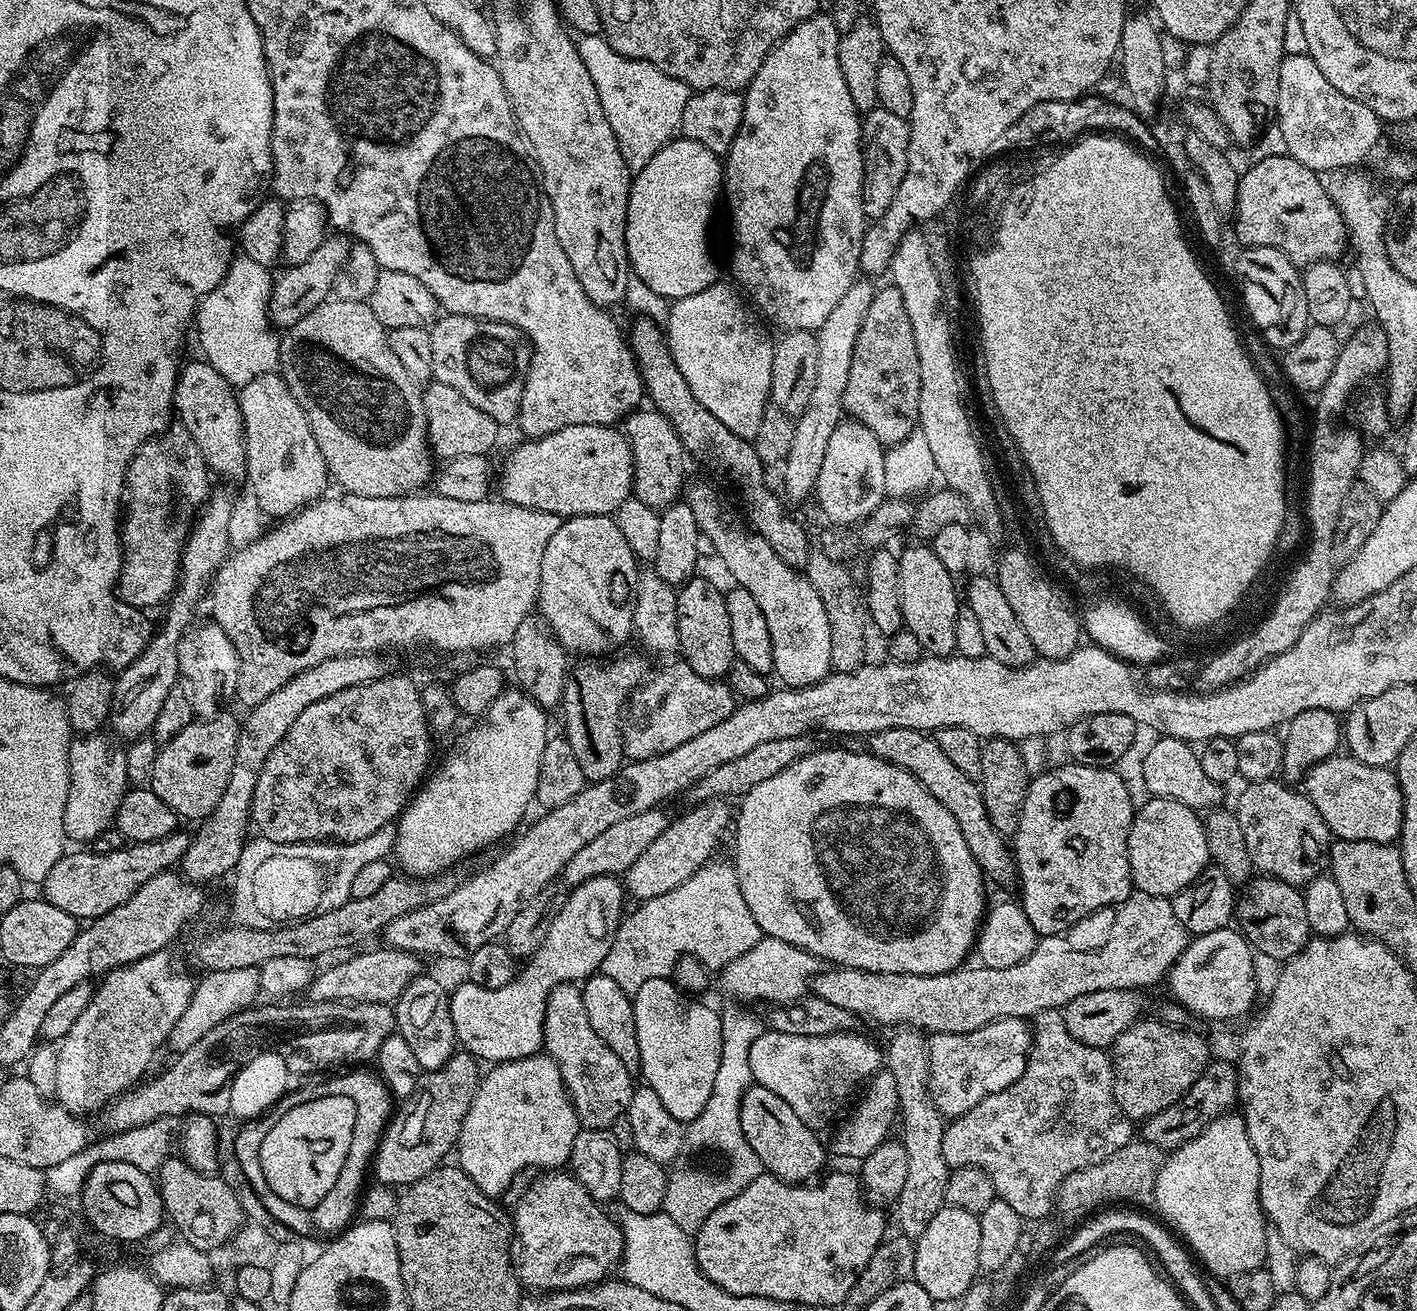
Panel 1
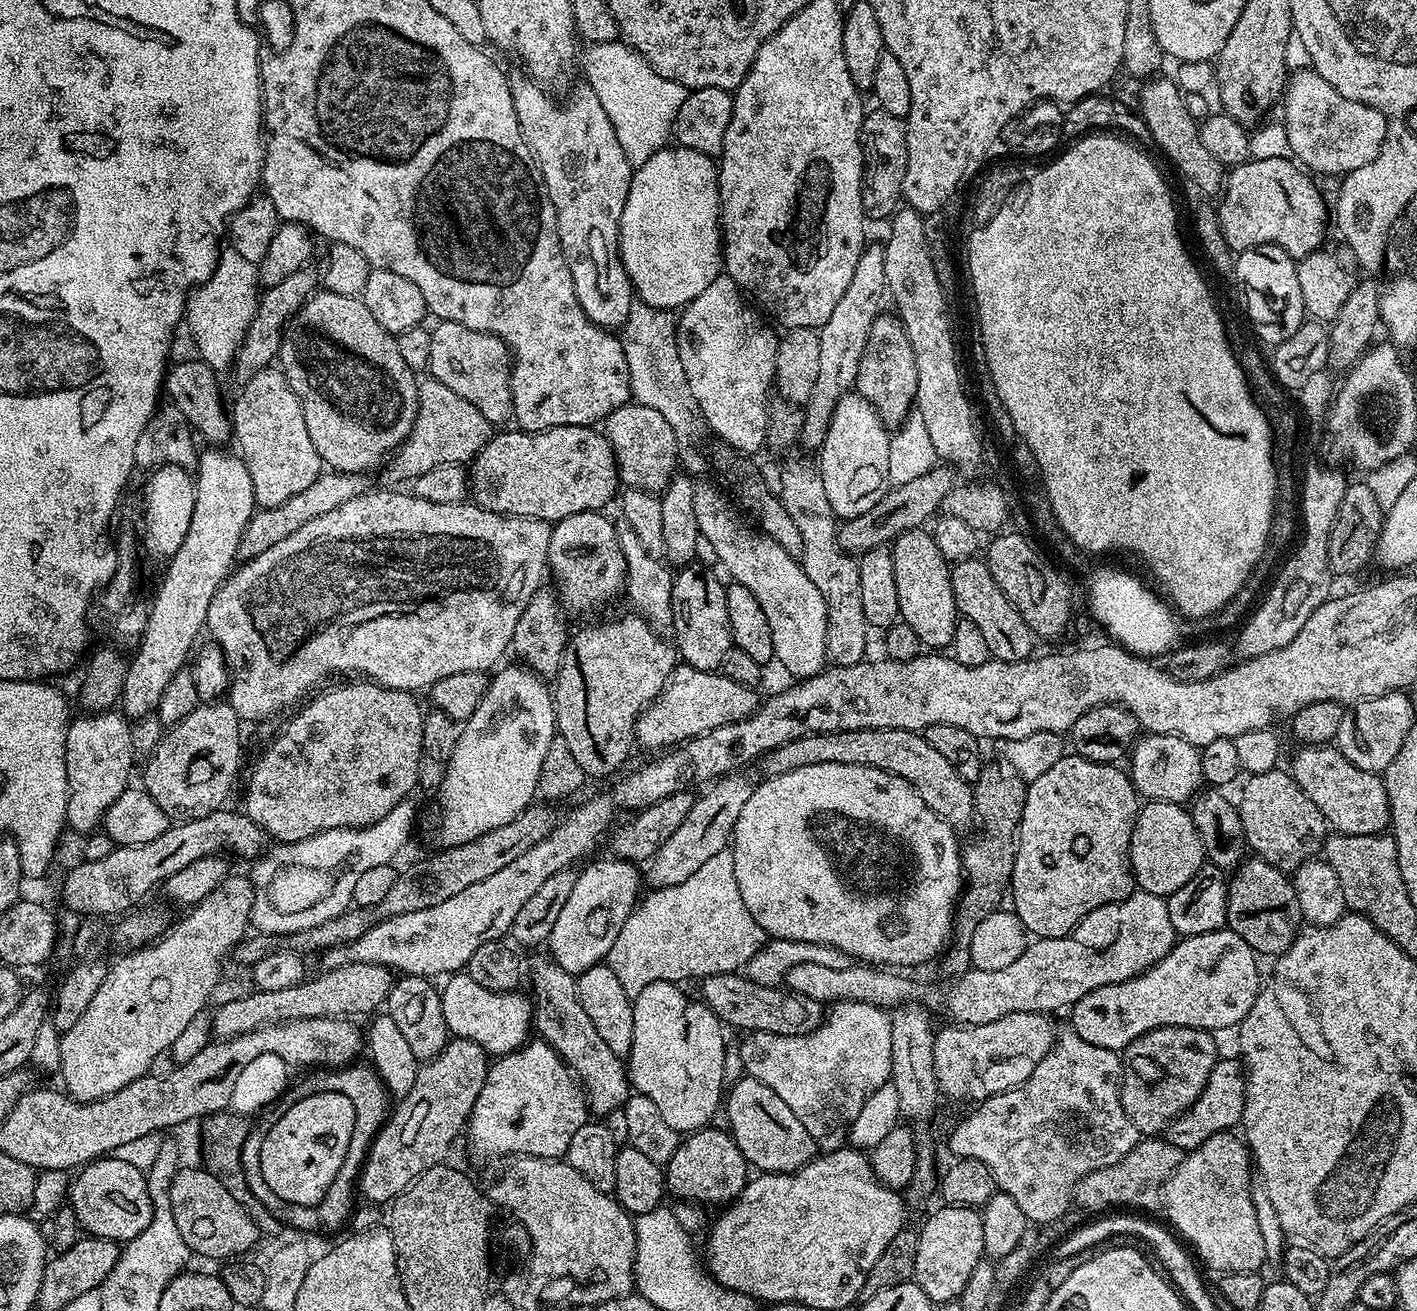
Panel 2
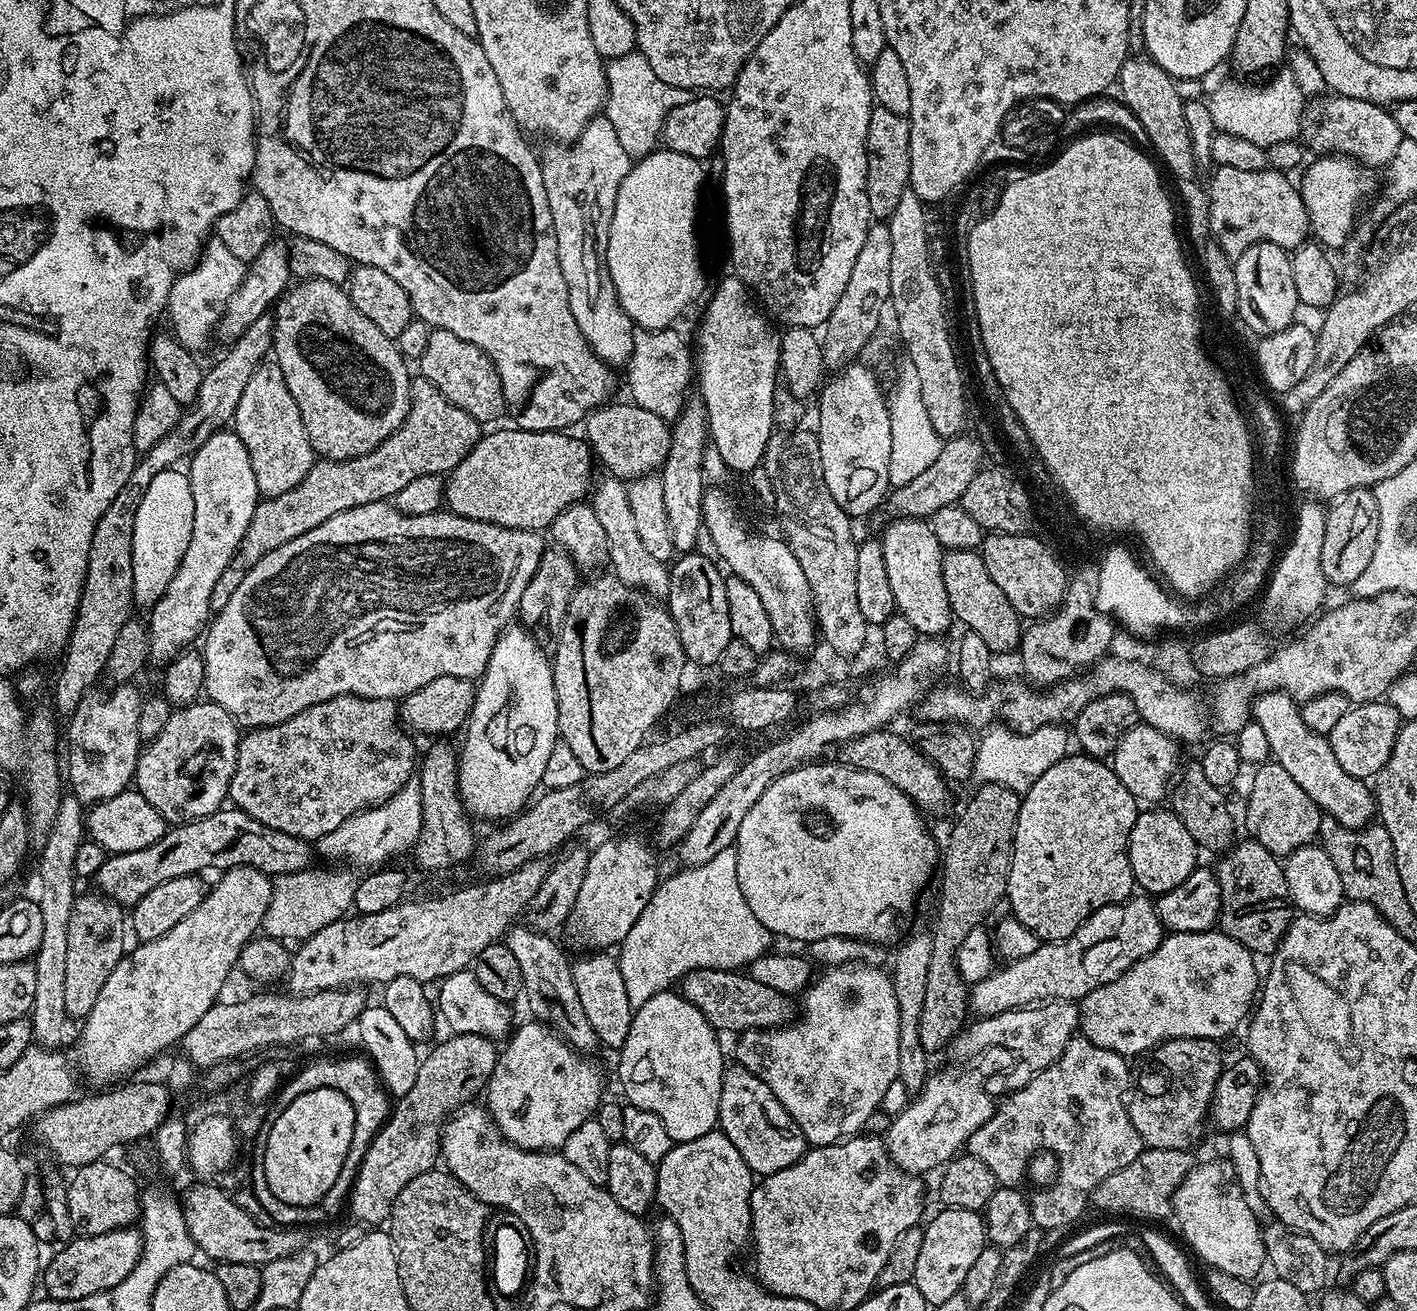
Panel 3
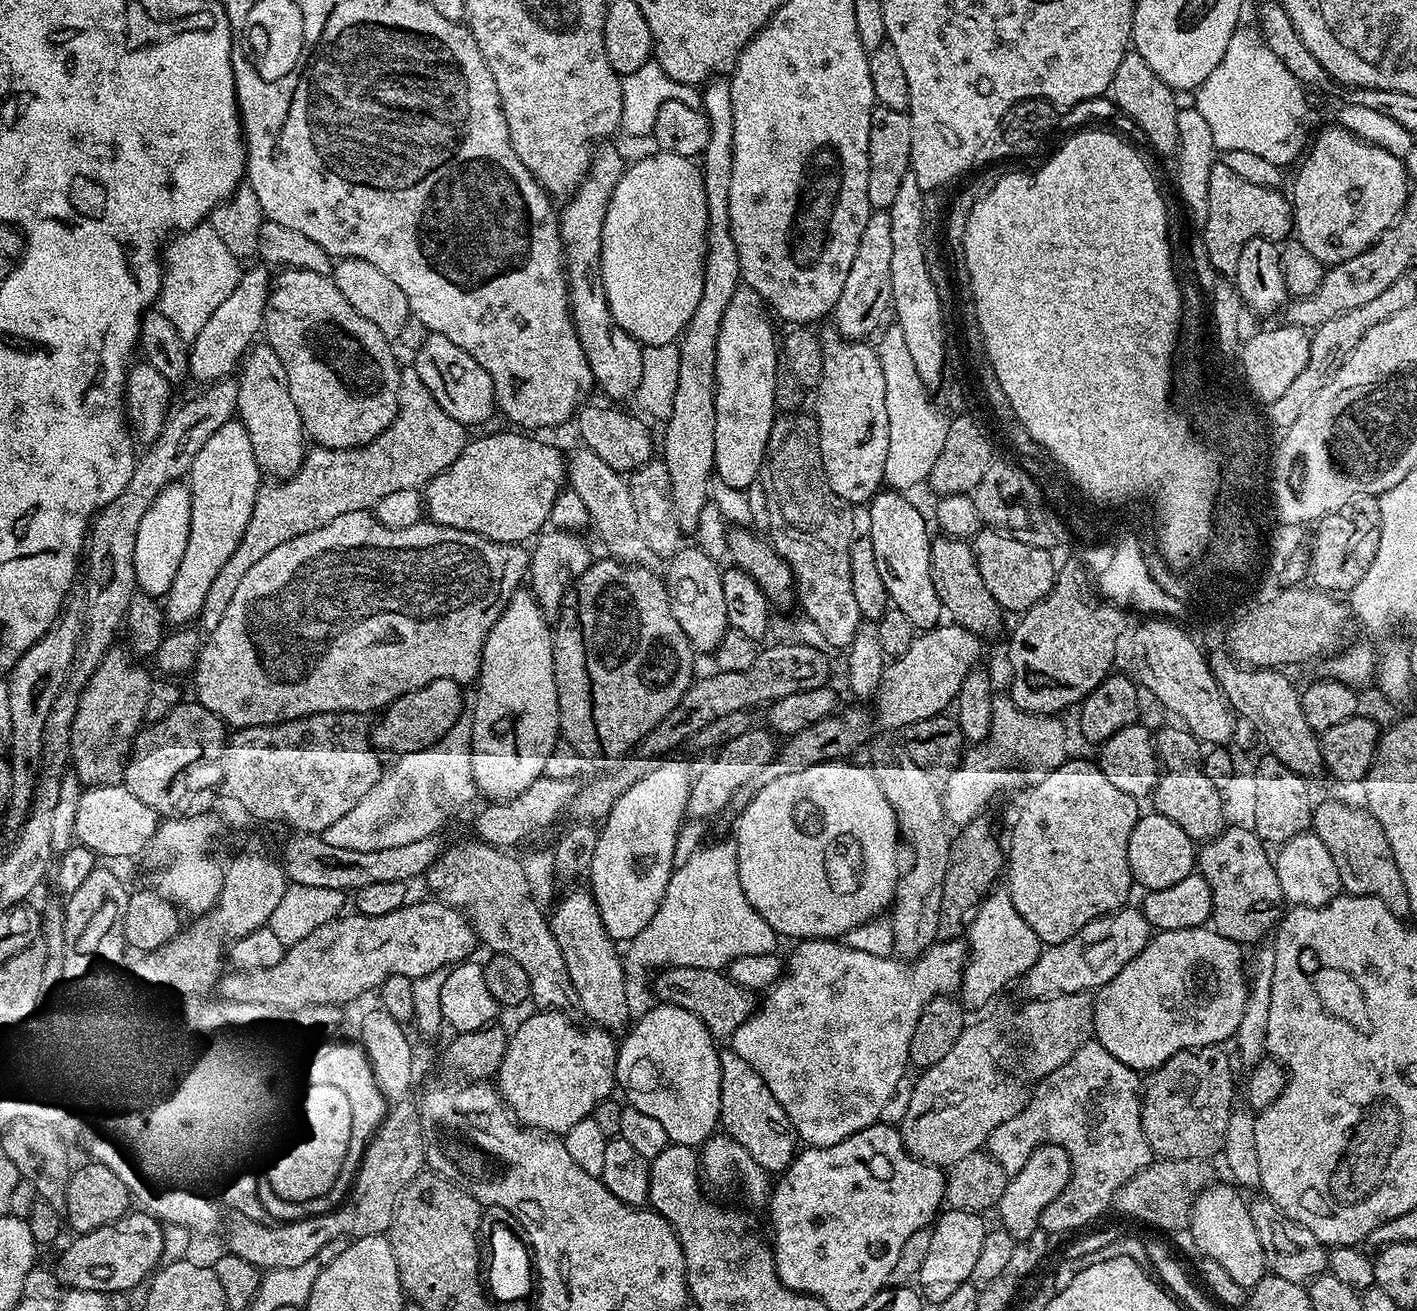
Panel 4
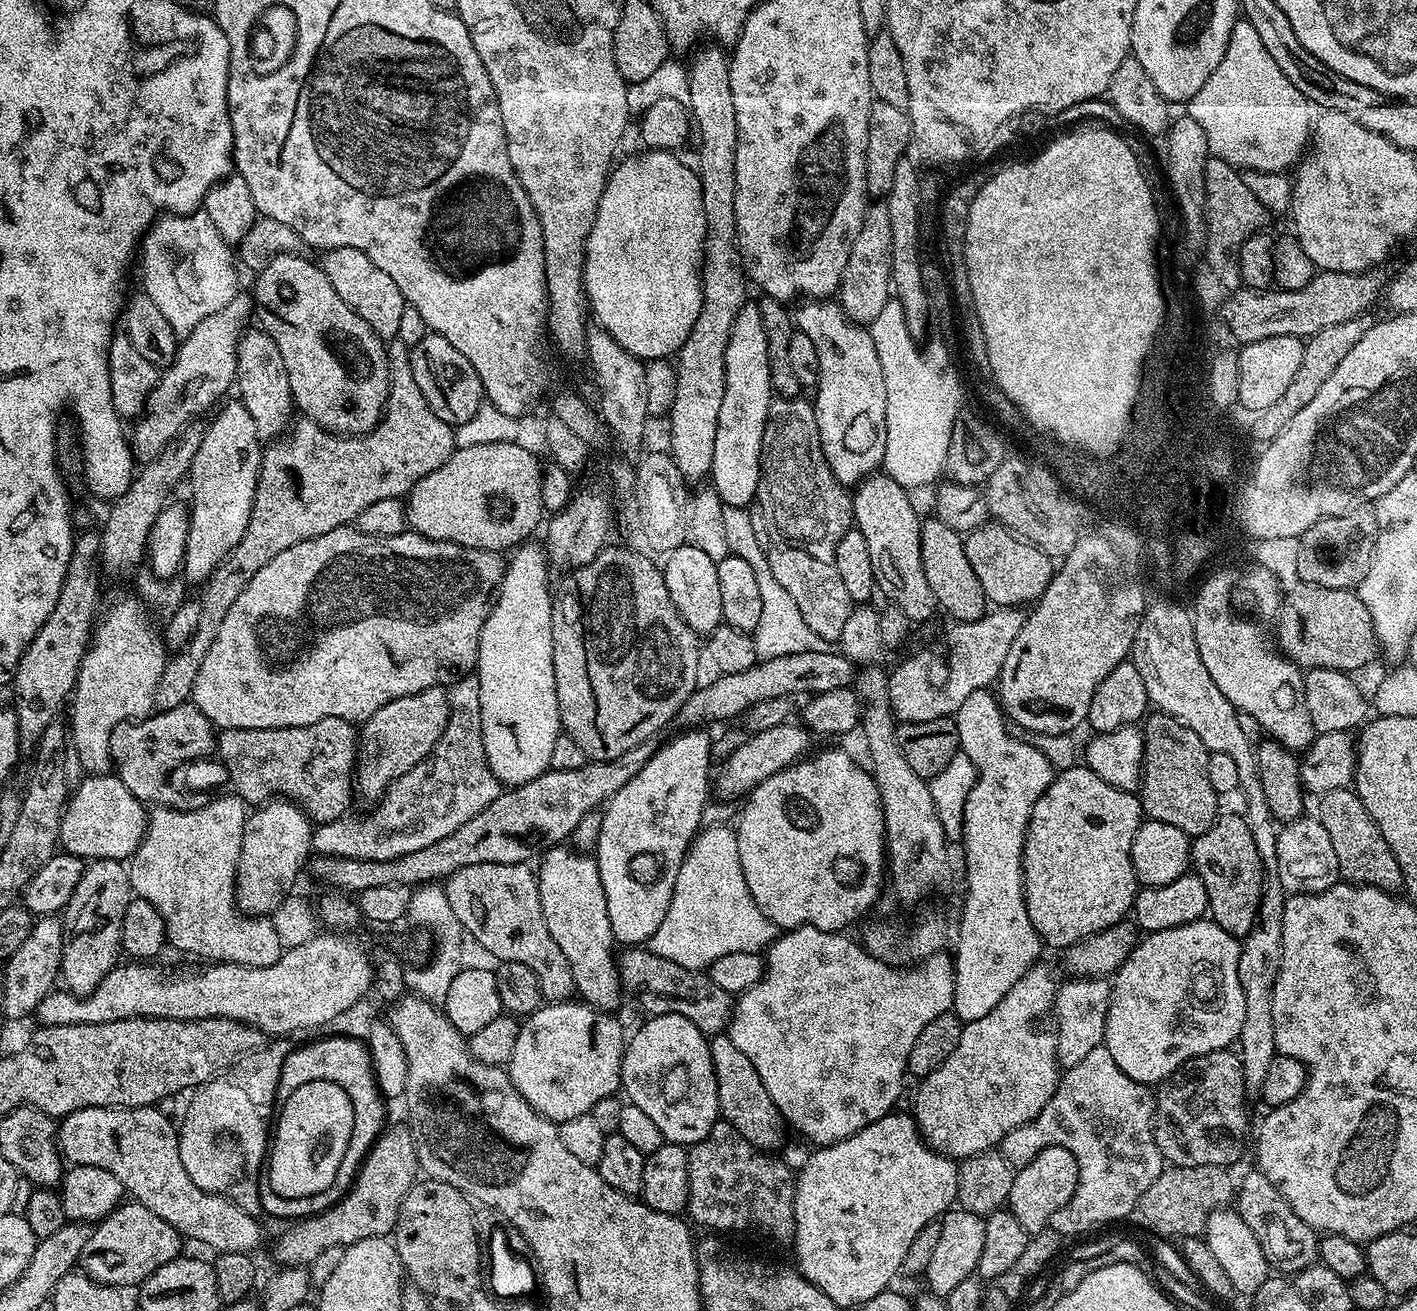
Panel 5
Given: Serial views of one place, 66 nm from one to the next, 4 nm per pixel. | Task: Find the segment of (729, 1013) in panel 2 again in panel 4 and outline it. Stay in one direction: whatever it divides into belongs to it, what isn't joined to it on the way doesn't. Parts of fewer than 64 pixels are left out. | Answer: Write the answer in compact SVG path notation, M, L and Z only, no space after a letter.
M672 967L659 971L652 982L655 997L661 1003L682 1006L710 1030L713 1039L729 1039L733 1033L749 1020L756 1009L755 995L738 986L719 969L700 967Z

